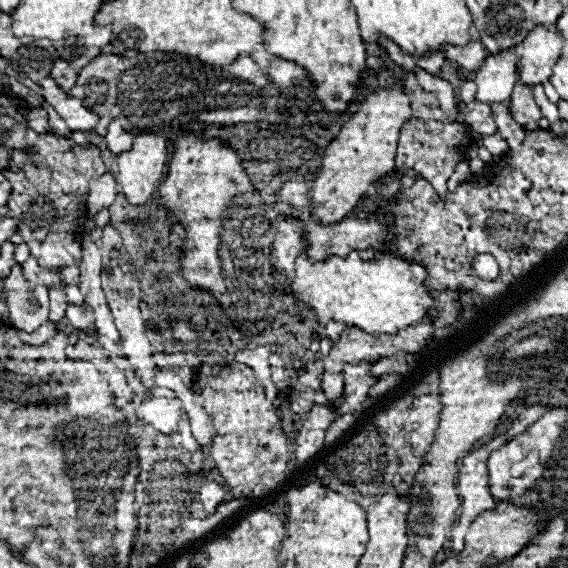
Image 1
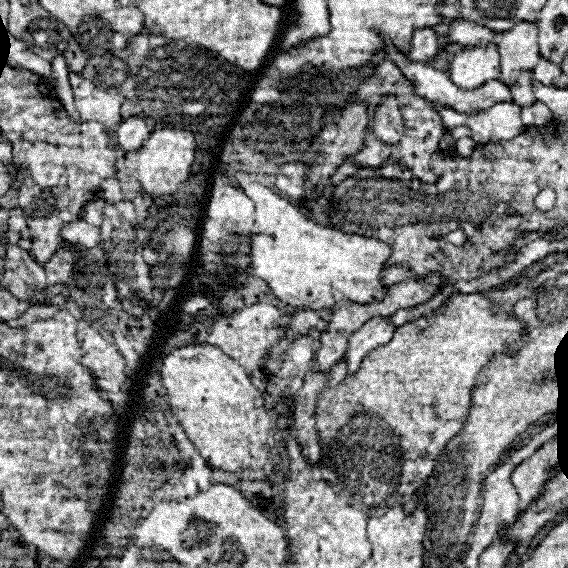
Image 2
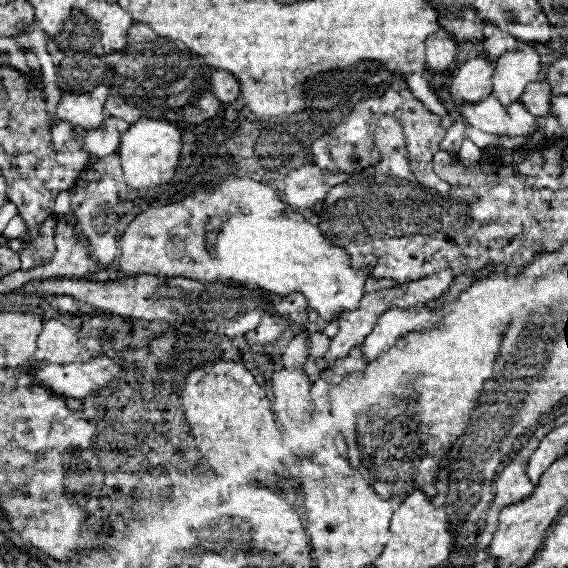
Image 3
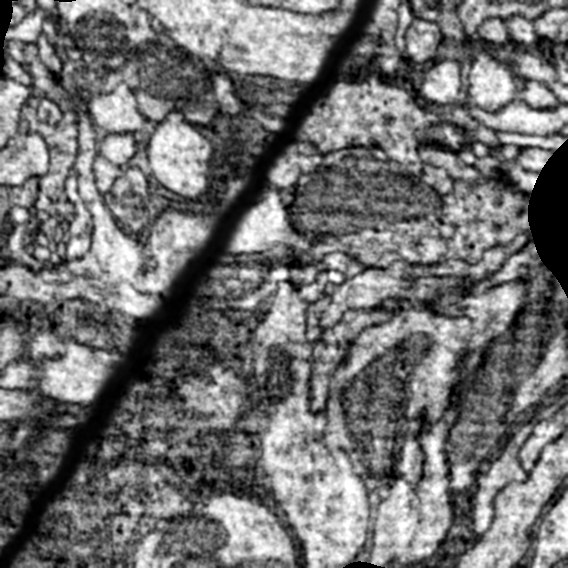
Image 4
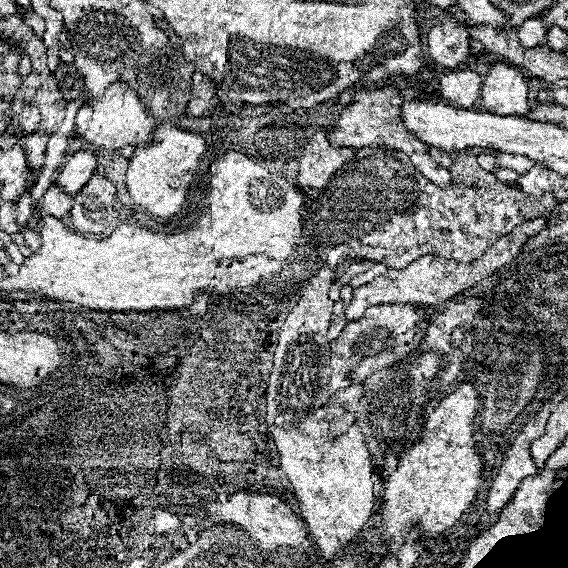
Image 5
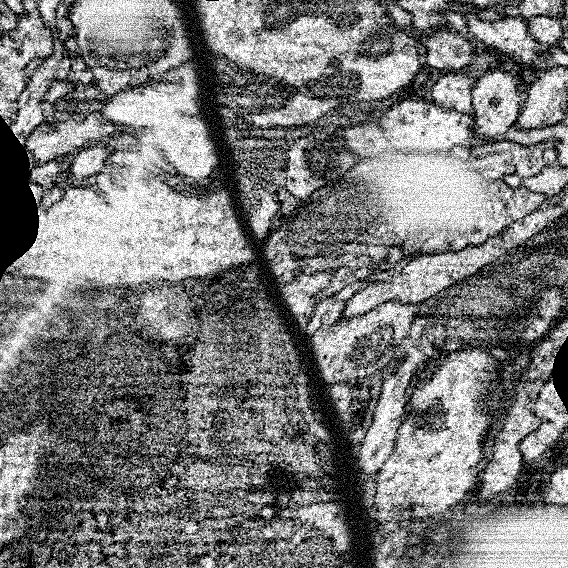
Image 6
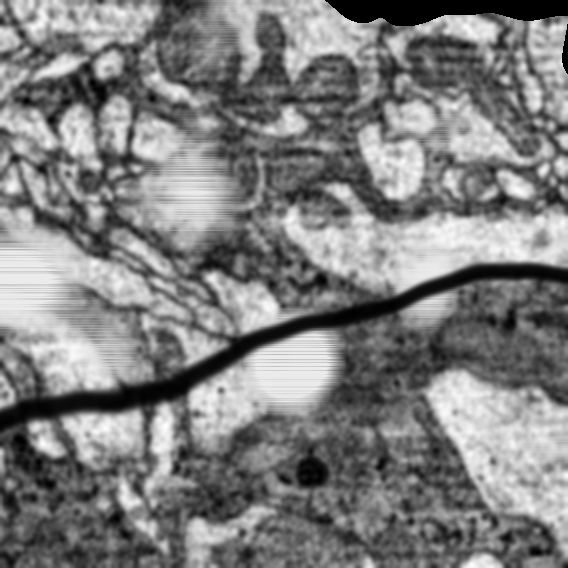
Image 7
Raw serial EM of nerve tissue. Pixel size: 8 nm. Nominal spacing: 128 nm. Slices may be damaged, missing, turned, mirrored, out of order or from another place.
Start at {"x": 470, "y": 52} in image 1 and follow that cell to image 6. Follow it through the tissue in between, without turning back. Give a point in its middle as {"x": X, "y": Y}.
{"x": 548, "y": 31}

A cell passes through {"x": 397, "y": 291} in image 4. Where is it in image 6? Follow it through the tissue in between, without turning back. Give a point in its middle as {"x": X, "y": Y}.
{"x": 426, "y": 275}

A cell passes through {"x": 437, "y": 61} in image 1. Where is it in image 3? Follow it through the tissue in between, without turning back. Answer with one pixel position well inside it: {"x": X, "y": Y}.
{"x": 441, "y": 50}

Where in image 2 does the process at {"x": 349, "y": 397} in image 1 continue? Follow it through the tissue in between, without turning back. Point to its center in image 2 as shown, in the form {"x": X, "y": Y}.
{"x": 378, "y": 332}

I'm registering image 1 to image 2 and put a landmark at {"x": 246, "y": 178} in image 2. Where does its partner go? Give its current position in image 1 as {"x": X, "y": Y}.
{"x": 252, "y": 189}

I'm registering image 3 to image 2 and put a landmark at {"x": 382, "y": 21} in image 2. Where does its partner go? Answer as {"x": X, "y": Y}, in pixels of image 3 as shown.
{"x": 394, "y": 32}

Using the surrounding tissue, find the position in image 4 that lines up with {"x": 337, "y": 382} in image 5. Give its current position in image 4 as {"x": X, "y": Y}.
{"x": 323, "y": 380}

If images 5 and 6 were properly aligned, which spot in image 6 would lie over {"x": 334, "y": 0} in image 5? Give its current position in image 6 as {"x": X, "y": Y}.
{"x": 315, "y": 18}

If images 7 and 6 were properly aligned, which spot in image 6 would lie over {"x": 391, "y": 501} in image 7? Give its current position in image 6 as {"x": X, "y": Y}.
{"x": 194, "y": 507}

